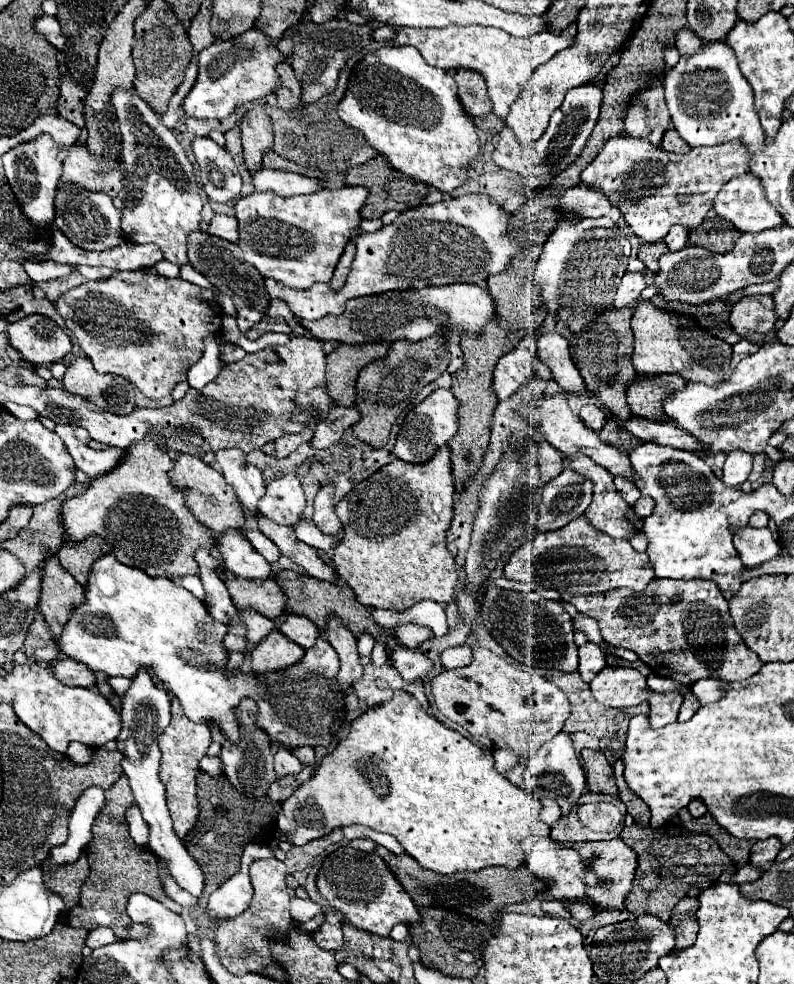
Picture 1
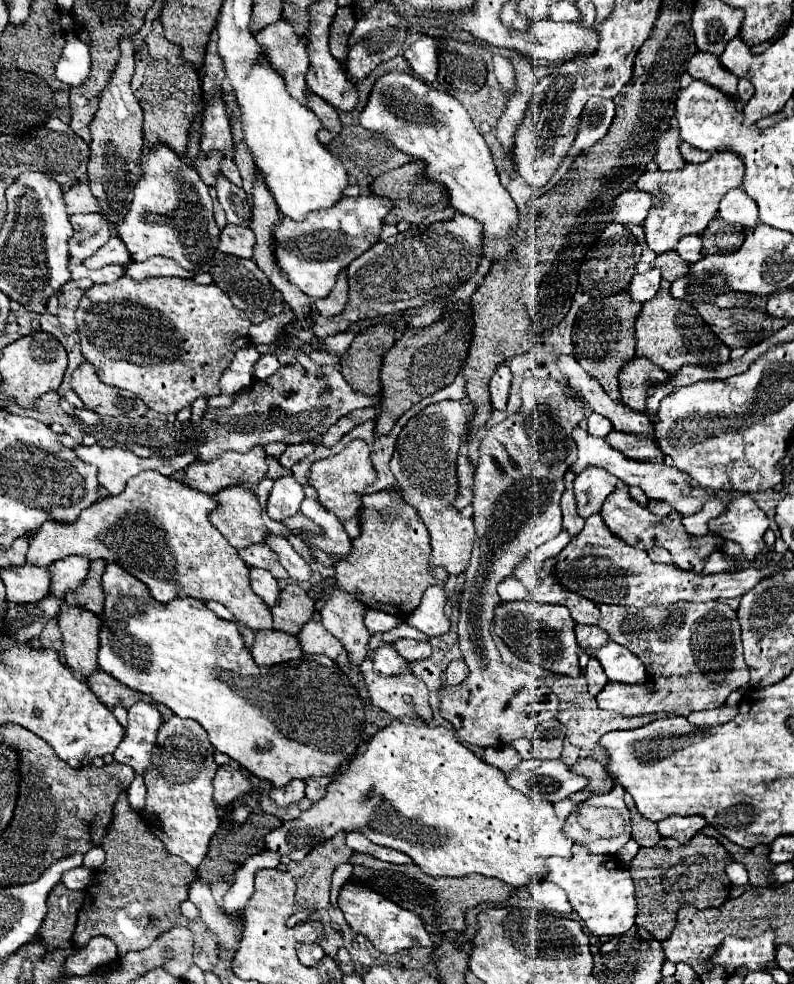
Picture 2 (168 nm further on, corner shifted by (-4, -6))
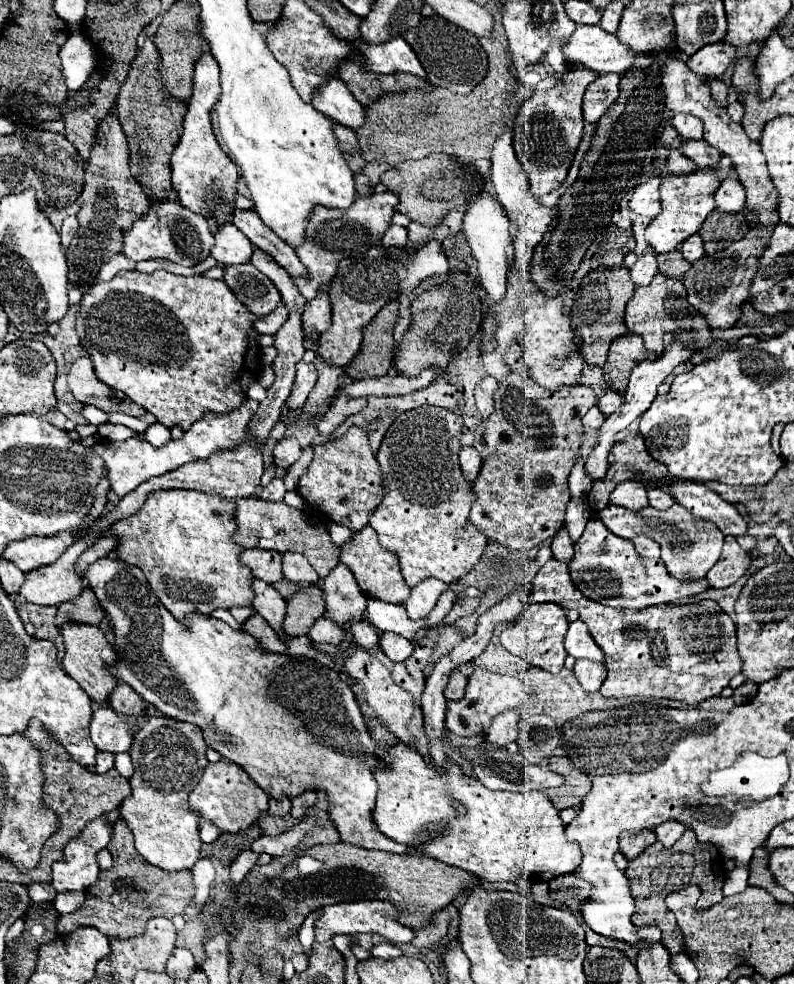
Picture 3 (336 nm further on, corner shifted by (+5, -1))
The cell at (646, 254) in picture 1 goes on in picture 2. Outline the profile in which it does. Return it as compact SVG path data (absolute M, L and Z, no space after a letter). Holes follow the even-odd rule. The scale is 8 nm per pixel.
M663 252L655 258L655 268L661 270L661 276L669 282L685 276L689 272L689 264L677 252Z

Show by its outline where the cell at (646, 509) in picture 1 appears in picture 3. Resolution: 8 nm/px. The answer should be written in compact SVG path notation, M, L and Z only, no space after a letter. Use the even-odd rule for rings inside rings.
M658 487L648 489L648 499L650 499L650 505L652 505L654 509L668 509L668 507L672 507L672 505L676 503L674 497L672 497L668 491L658 489Z

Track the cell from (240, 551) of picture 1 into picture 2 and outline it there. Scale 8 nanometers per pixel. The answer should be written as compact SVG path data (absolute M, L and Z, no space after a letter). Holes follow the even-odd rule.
M249 568L251 570L251 588L253 592L269 606L273 606L277 602L279 596L279 586L277 580L273 578L273 574L269 574L263 568Z

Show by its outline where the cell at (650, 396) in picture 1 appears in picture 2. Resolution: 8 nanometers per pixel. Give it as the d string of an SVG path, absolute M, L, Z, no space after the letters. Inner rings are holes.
M633 358L627 366L623 366L621 374L619 374L619 388L621 388L621 400L623 404L627 404L631 410L635 412L647 412L647 396L653 392L655 386L667 382L669 374L661 370L659 366L651 364L645 358Z

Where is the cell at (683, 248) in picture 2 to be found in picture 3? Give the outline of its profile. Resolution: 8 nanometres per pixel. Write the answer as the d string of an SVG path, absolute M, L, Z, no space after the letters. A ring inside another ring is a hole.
M692 235L692 237L690 237L688 241L684 241L678 249L682 251L684 259L686 259L686 261L690 261L690 263L698 261L700 257L704 257L704 243L702 243L700 235Z

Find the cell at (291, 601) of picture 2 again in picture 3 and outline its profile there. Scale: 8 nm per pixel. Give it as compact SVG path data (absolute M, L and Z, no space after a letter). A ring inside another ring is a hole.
M316 585L304 587L288 601L284 631L290 637L308 635L314 621L320 619L324 613L326 613L326 603L324 603L322 589Z

